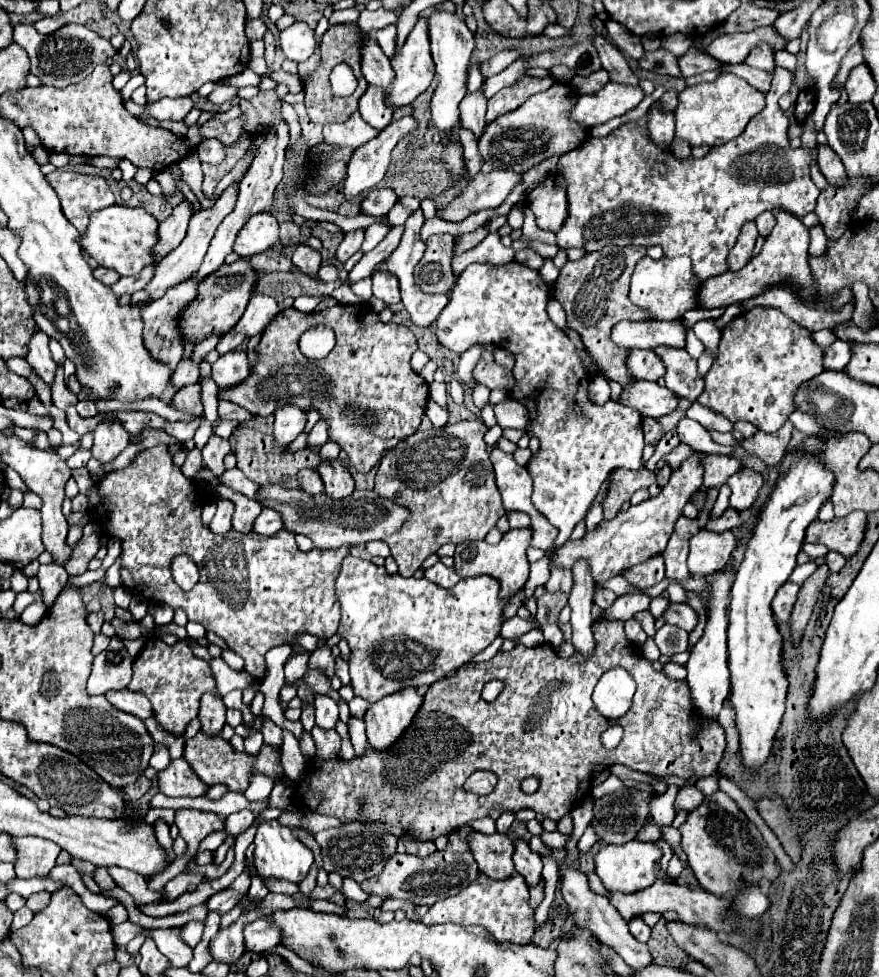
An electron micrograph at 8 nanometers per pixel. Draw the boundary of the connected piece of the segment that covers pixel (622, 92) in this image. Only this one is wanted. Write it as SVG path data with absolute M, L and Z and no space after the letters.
M608 82L598 94L588 94L578 98L572 110L572 120L592 128L608 122L610 118L630 112L640 104L642 98L644 90L640 86Z

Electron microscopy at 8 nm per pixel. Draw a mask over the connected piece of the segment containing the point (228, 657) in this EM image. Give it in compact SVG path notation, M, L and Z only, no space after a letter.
M228 648L222 650L222 660L224 660L230 668L234 668L234 670L244 670L244 662L242 662L242 658L240 658L238 654L234 654L232 650L228 650Z

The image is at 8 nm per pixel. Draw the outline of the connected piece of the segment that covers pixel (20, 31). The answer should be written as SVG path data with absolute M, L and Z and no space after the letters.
M18 24L14 28L14 40L18 46L22 46L30 56L30 72L40 78L44 86L56 86L66 88L70 84L76 84L84 80L98 64L110 60L114 54L118 54L116 48L112 48L110 40L98 36L96 32L88 30L82 24L68 24L60 30L44 36L34 30L32 24Z

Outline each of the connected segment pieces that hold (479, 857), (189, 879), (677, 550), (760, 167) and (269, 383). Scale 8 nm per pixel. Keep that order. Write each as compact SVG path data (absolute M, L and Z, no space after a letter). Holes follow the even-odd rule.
M468 834L470 850L478 862L478 868L484 876L492 880L502 880L514 874L512 862L512 842L506 834Z
M183 872L172 879L164 887L167 899L165 901L174 901L186 892L186 889L189 885L194 882L200 884L204 880L204 875L202 874L192 874L188 872Z
M678 518L674 534L670 536L668 546L664 548L664 562L666 562L666 578L672 580L684 580L688 578L688 568L686 568L686 556L688 556L688 538L690 530L700 530L696 520L688 518Z
M776 68L776 70L774 70L774 80L772 80L772 90L766 94L766 108L748 122L746 130L744 130L738 138L730 140L728 144L712 146L712 148L708 150L708 154L702 156L702 158L692 158L692 156L688 156L688 158L684 158L684 160L676 160L672 152L660 150L660 146L656 146L656 144L652 142L652 138L648 138L648 130L644 130L644 122L646 122L648 114L642 116L640 120L620 124L616 130L612 130L612 132L610 132L608 136L604 136L604 138L590 138L590 140L586 140L580 148L564 154L564 156L558 160L558 170L562 172L562 176L566 178L566 184L568 184L568 186L566 186L566 194L568 194L568 220L564 220L564 226L560 226L558 232L554 232L554 234L556 234L556 246L558 246L560 250L582 248L582 250L586 250L586 252L600 250L600 248L604 248L604 246L608 246L608 244L616 244L616 246L662 246L662 248L664 248L664 256L668 256L668 258L672 258L672 256L690 256L690 258L692 258L692 264L694 264L694 274L704 282L704 280L708 280L708 278L712 278L712 276L718 276L718 274L724 274L724 272L728 270L728 266L726 266L726 256L728 256L730 248L736 244L736 238L738 238L740 228L744 226L744 222L754 220L754 218L760 216L762 212L766 212L766 210L776 210L776 208L782 208L782 210L786 210L786 212L790 212L790 214L794 214L794 216L798 216L798 218L806 216L808 212L814 212L820 190L816 188L816 184L814 184L812 178L810 178L812 152L810 152L810 148L796 148L796 150L790 148L790 140L788 140L788 118L784 116L784 112L782 112L780 106L778 106L778 98L790 90L790 84L792 84L792 74L790 74L788 70L784 70L784 68Z
M336 304L310 314L286 308L262 332L262 340L256 348L258 362L250 376L240 386L232 386L232 390L218 390L218 400L230 400L256 416L270 416L278 406L286 404L294 404L302 410L310 410L310 406L314 404L320 410L322 420L328 422L330 438L340 444L340 448L348 454L348 460L360 472L370 472L380 462L386 450L392 450L400 440L414 434L422 422L422 406L426 408L428 402L428 384L420 374L410 368L410 358L416 348L416 338L406 326L398 326L394 322L380 322L378 314L372 312L368 304ZM320 324L334 330L336 350L332 350L322 360L308 360L298 348L298 338L308 328Z

